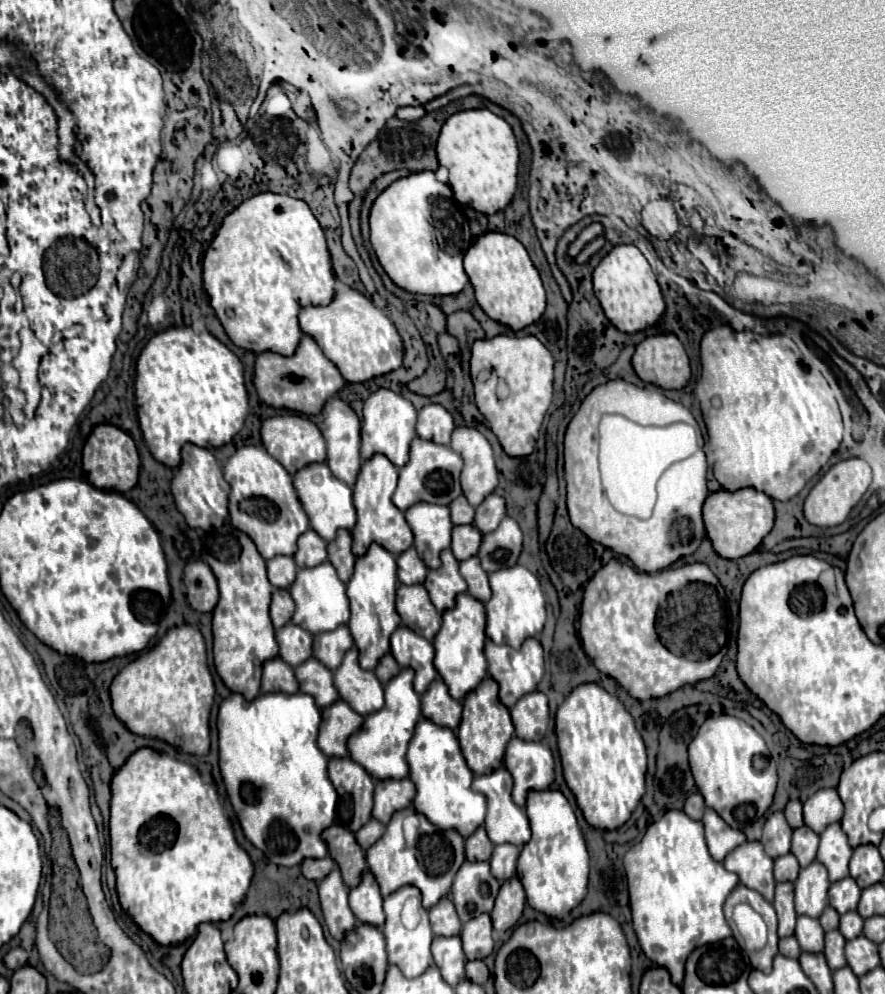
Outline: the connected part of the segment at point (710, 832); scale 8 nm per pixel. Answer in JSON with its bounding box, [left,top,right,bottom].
[703,809,747,861]

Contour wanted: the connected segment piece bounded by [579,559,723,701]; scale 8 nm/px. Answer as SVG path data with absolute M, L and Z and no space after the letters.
M615 559L603 565L585 587L585 599L579 617L579 635L583 649L601 673L613 677L631 697L639 701L665 697L683 685L711 679L721 663L721 653L709 657L707 661L701 661L701 665L677 657L659 641L659 635L655 633L659 603L689 581L701 581L719 587L717 577L703 563L645 573Z

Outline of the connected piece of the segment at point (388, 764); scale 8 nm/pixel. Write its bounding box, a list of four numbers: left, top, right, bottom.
[347,669,421,779]

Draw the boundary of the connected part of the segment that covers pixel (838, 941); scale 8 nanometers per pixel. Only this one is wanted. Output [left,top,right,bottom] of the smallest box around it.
[823,931,847,971]

